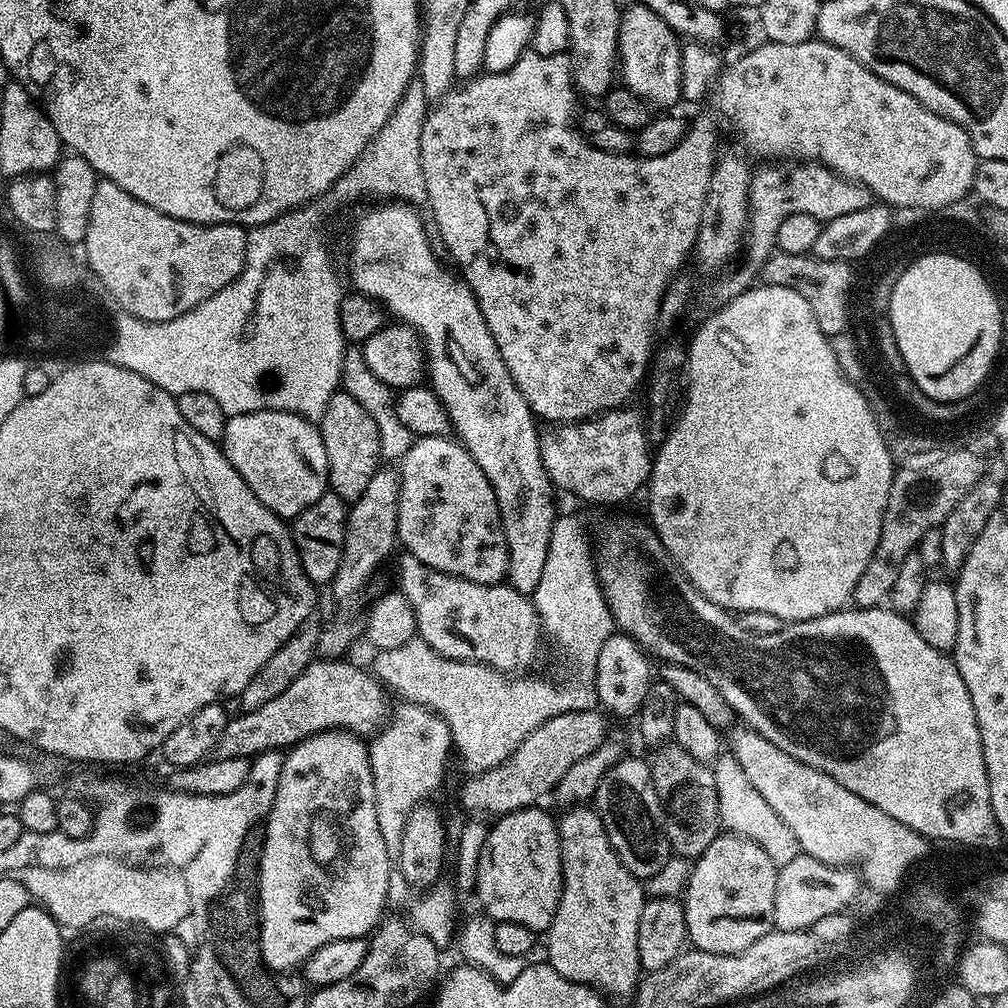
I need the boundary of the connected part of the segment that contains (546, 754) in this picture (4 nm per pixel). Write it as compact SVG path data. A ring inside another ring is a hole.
M589 710L558 714L542 722L538 730L530 730L530 734L522 738L518 750L510 753L507 760L490 770L467 777L469 780L460 788L461 806L472 818L499 818L520 808L539 805L540 799L555 789L557 782L564 777L566 770L570 770L570 766L574 766L574 762L578 762L578 758L594 754L594 750L609 739L608 724L603 718L599 711Z

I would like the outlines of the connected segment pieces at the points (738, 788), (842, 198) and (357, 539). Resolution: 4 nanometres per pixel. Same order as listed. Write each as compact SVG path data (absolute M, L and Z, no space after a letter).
M721 754L716 757L712 773L718 786L718 806L720 807L720 823L731 835L741 836L750 842L758 842L766 854L775 864L782 865L790 862L794 857L801 855L800 844L794 838L794 830L770 810L770 802L754 790L750 778L746 778L746 773L742 771L742 766L731 754Z
M768 162L760 167L764 168L752 172L752 185L748 188L746 256L748 252L752 260L759 261L760 252L768 254L775 249L778 226L782 226L782 221L790 218L790 214L810 214L823 222L842 218L842 214L854 214L854 210L866 210L866 206L874 203L871 190L853 180L845 180L825 164Z
M381 466L376 469L376 473L370 478L366 490L362 490L362 498L351 501L348 508L344 545L342 546L342 562L338 562L338 574L334 574L330 585L330 591L332 591L334 599L354 599L367 586L380 563L388 555L391 557L397 551L400 535L398 530L399 497L399 471L392 466Z

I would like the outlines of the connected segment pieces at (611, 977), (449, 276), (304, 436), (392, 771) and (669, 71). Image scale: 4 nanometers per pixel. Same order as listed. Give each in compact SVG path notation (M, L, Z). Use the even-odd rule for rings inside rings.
M572 806L567 809L568 812L564 817L559 817L558 827L560 829L560 861L562 862L562 874L564 875L564 889L560 895L558 902L558 910L554 914L554 922L546 933L546 949L547 963L552 965L554 970L558 970L558 974L562 974L562 978L572 981L574 984L586 984L590 988L596 989L597 992L605 997L612 996L631 997L638 987L638 981L642 976L640 959L638 958L638 917L642 915L642 906L646 899L646 893L641 881L633 872L628 872L626 866L618 858L618 854L610 846L610 838L606 834L606 826L602 826L602 818L600 813L592 806Z
M376 202L368 207L372 208L366 209L357 218L356 225L352 228L352 245L348 248L348 276L352 279L353 286L356 287L353 289L359 295L369 296L371 300L376 301L384 309L389 317L395 318L399 323L408 325L419 336L420 342L424 346L427 379L429 381L432 379L430 387L436 393L436 397L442 402L442 406L446 410L451 431L454 433L455 439L463 444L464 449L478 462L482 474L486 474L486 478L494 490L494 498L498 502L498 514L502 522L502 530L506 534L506 550L508 551L508 575L506 583L514 590L521 592L523 596L531 597L538 586L538 581L542 578L542 569L546 563L546 550L550 546L550 530L558 515L556 504L552 501L554 489L550 478L546 474L546 470L542 466L542 454L540 453L541 431L538 427L536 428L536 424L538 425L537 417L533 416L530 406L526 402L526 398L522 398L518 386L514 386L514 378L510 378L510 370L506 370L506 362L502 362L502 354L498 354L498 346L490 334L490 326L486 326L486 318L482 318L482 310L478 306L478 302L474 298L470 286L447 263L444 265L440 261L441 257L430 246L430 242L428 241L429 236L424 229L425 221L423 219L420 220L419 214L416 213L419 211L413 205L403 202Z
M251 412L230 416L226 422L222 447L230 466L234 466L234 470L242 474L246 486L254 490L254 498L258 498L258 502L262 502L262 506L266 506L275 516L294 518L329 491L326 446L322 446L320 429L311 420L304 420L289 412Z
M402 702L391 711L389 721L371 739L368 756L371 758L371 773L374 774L374 806L377 811L378 830L386 845L387 861L390 862L389 881L387 883L387 905L392 907L400 900L400 910L407 909L412 900L412 894L402 876L399 851L402 848L402 831L410 812L423 803L440 784L446 770L449 754L452 754L451 736L446 722L436 712L423 708L418 704Z
M642 2L625 7L620 15L617 53L623 85L632 93L655 107L672 106L681 101L682 46L679 37Z

